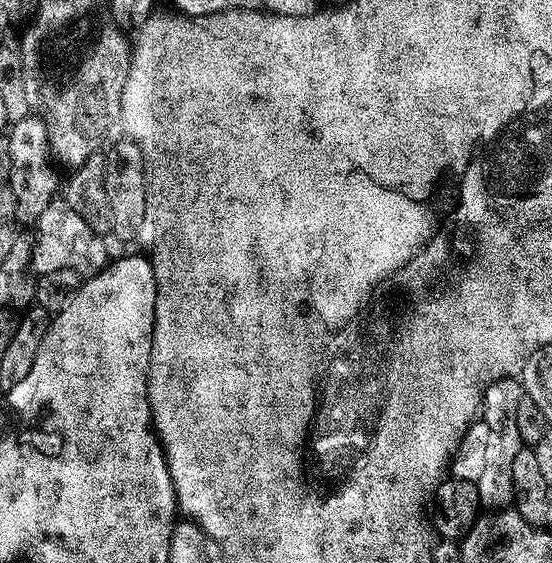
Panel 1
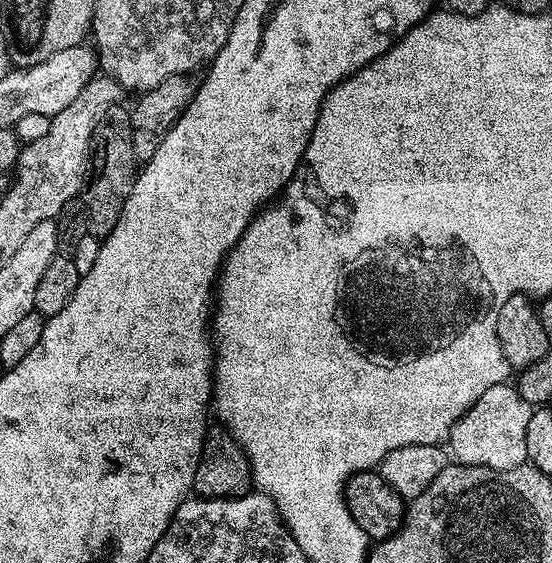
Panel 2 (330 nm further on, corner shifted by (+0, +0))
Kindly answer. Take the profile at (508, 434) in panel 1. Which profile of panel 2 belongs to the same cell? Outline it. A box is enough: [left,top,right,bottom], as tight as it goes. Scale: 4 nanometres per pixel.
[451,382,534,470]

